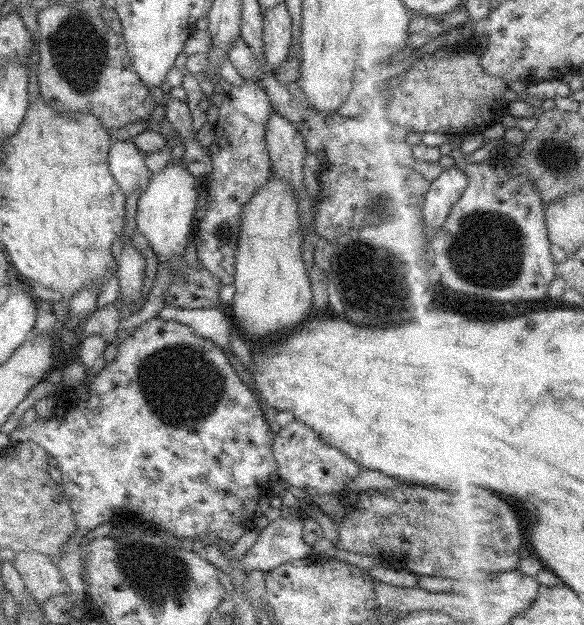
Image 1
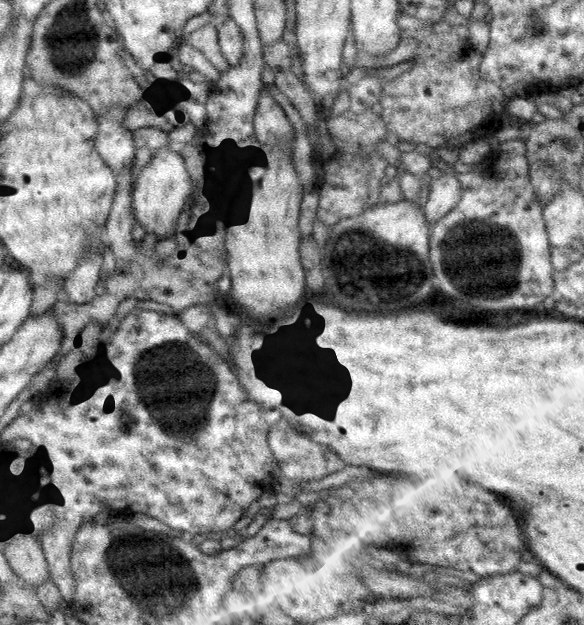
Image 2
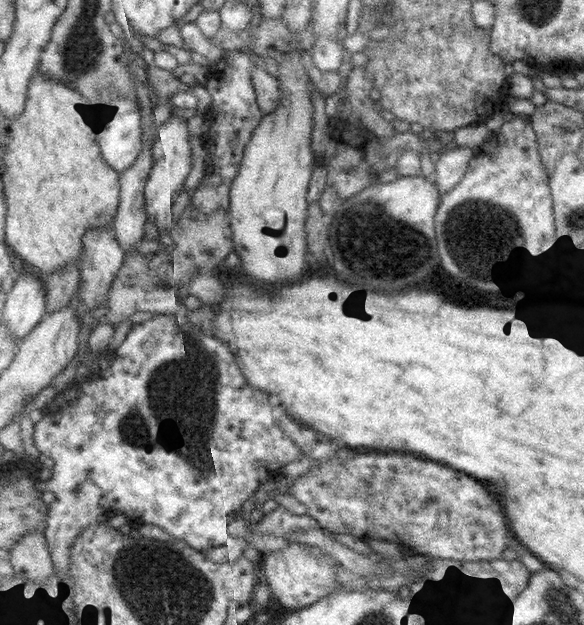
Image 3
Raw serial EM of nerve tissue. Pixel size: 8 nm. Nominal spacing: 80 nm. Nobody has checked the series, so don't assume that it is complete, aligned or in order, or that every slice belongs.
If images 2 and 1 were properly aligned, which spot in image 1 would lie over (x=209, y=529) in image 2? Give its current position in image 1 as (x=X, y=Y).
(x=216, y=534)

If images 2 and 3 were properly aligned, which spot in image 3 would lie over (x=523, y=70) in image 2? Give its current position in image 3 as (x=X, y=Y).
(x=526, y=52)

